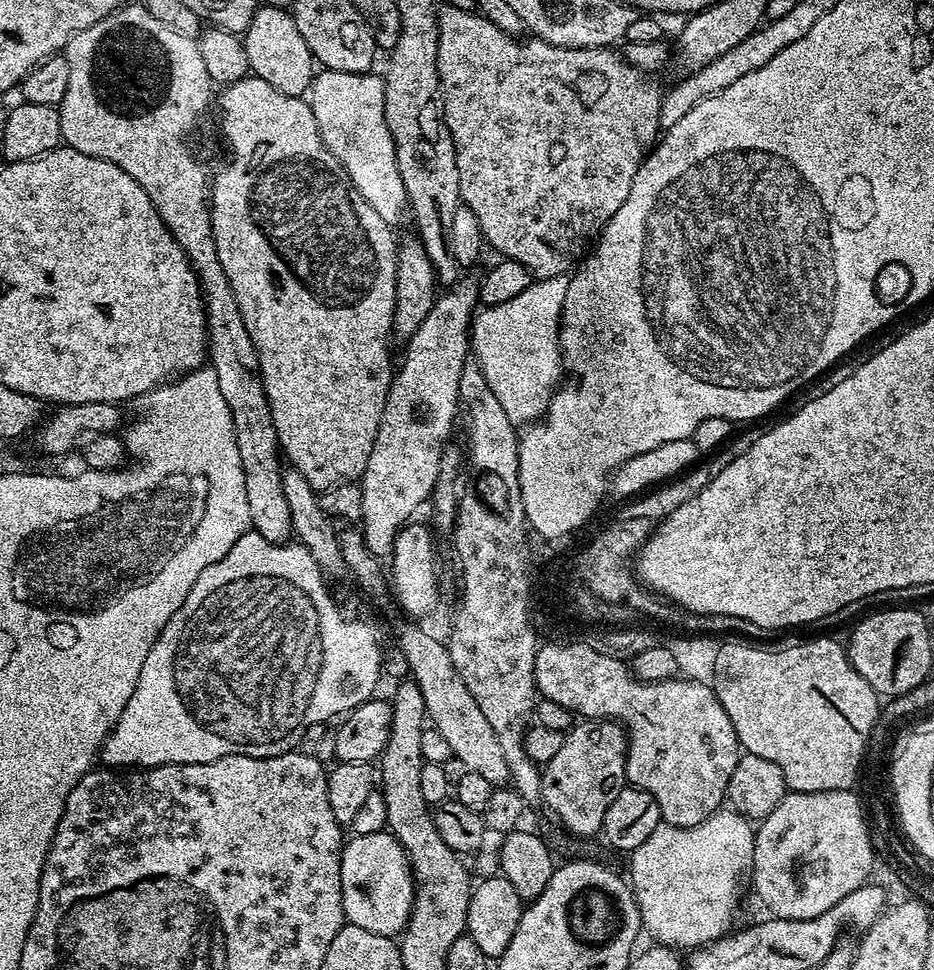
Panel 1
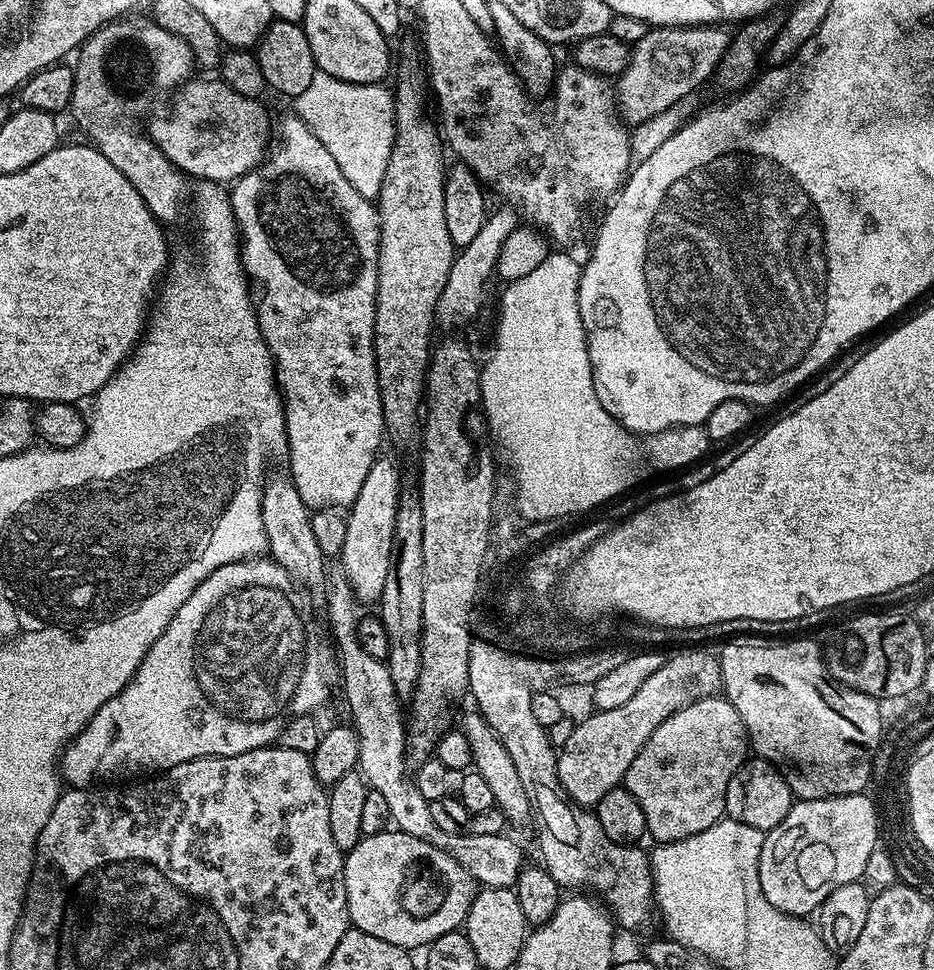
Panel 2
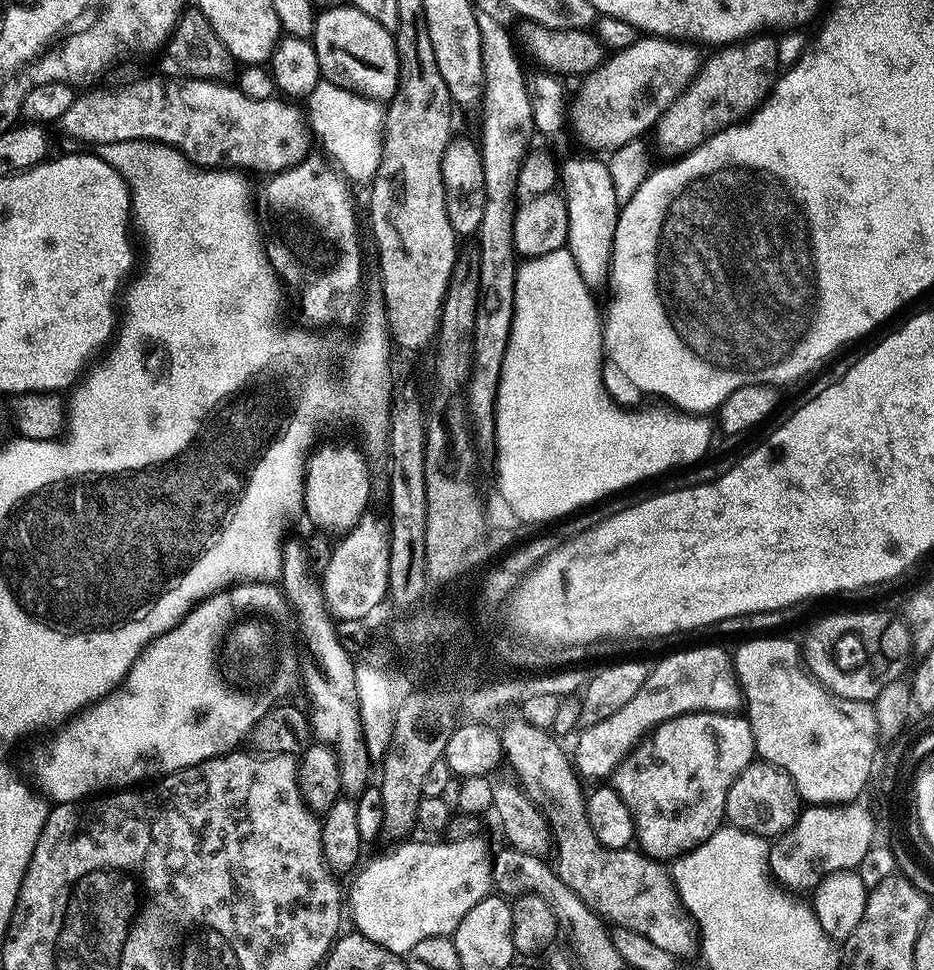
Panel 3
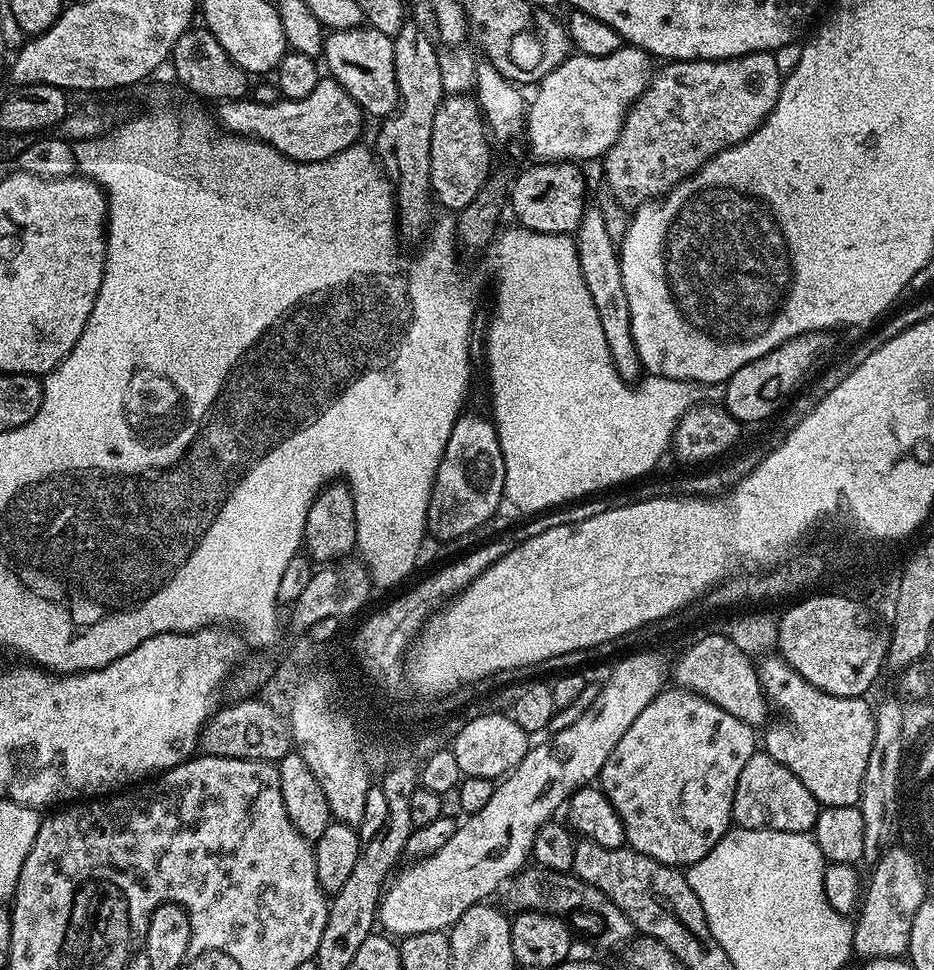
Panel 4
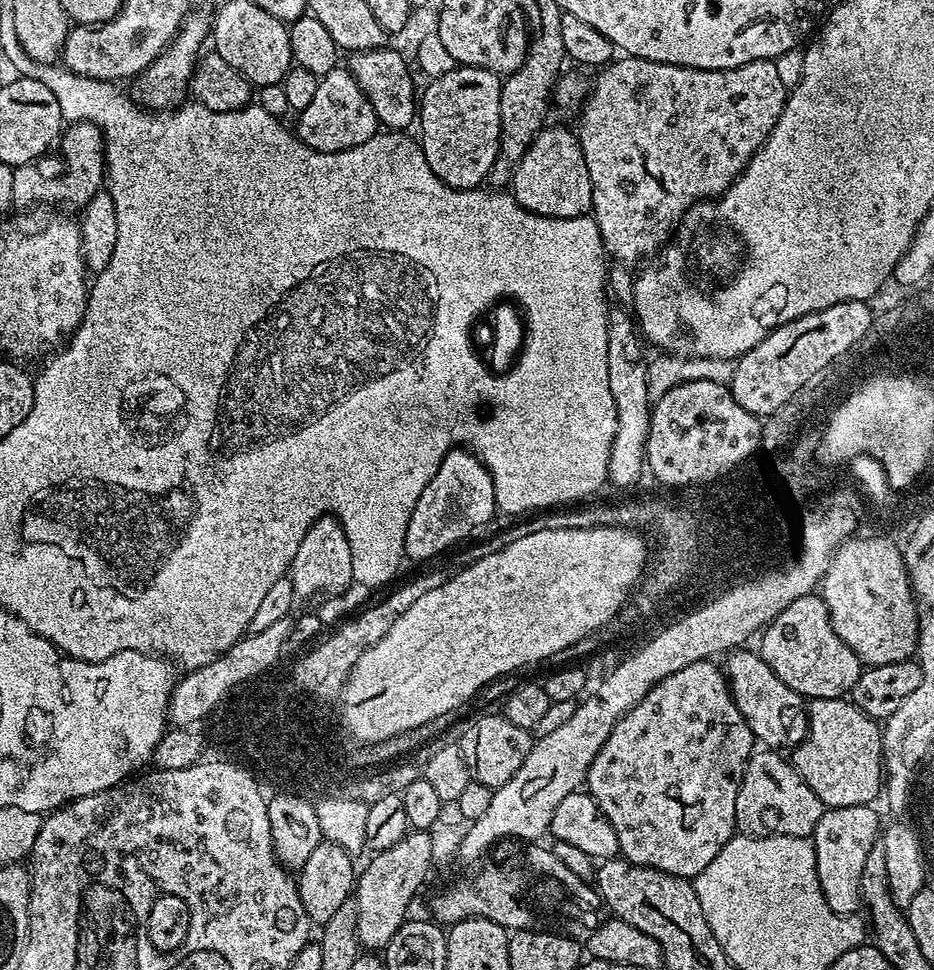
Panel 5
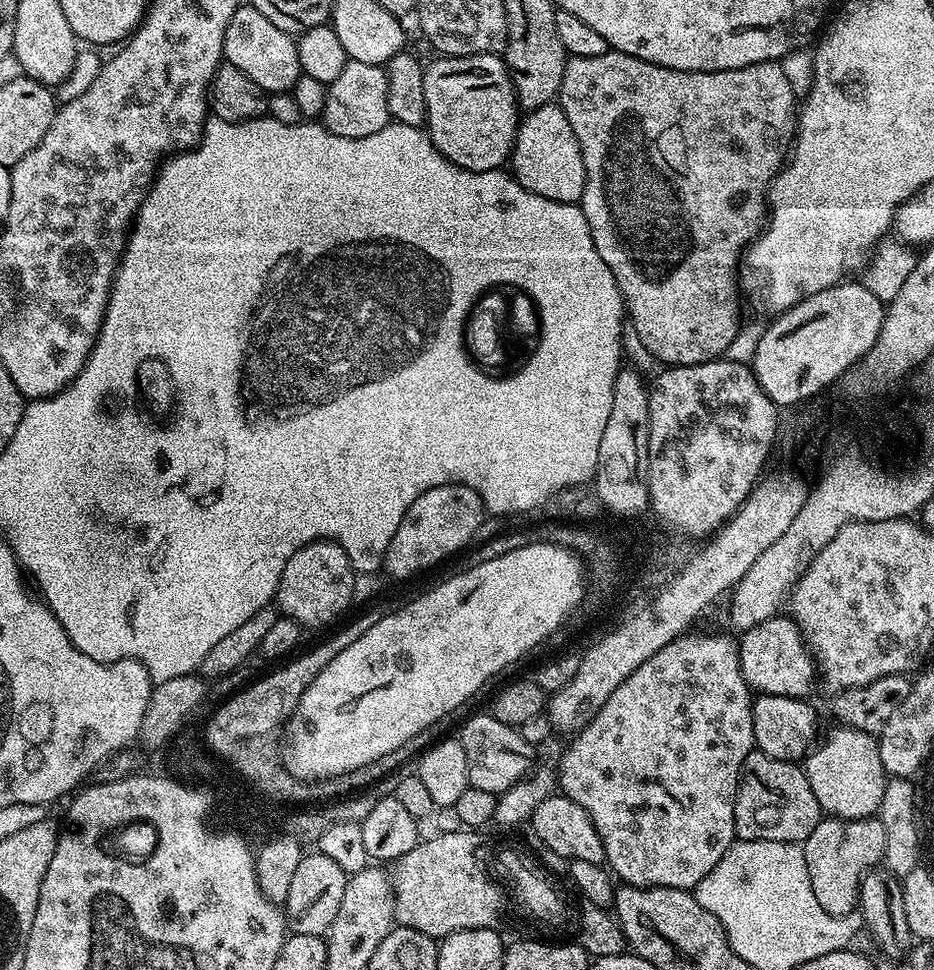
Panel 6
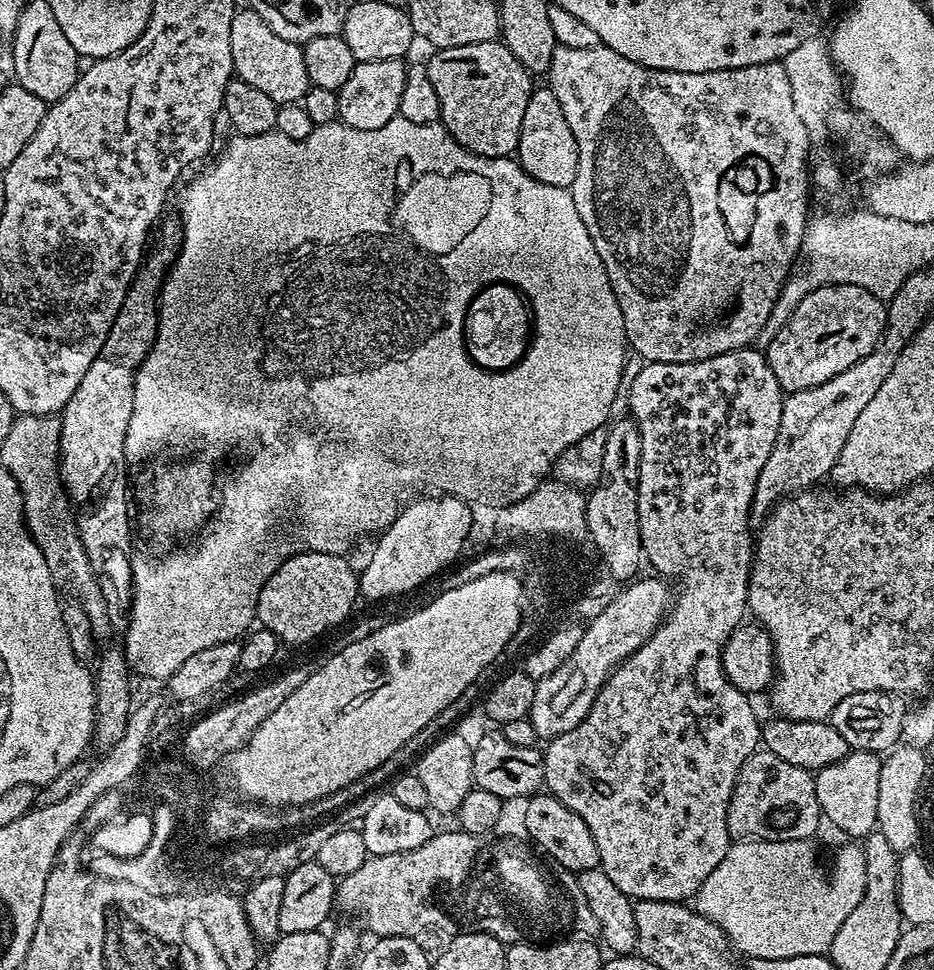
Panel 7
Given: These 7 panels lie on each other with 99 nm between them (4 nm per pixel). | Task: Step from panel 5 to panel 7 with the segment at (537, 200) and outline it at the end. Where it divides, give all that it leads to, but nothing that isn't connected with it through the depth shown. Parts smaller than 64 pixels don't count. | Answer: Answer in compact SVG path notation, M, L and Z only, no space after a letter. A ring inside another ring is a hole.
M533 87L530 102L526 102L526 114L522 117L522 134L516 152L526 174L535 180L546 182L548 186L571 189L578 174L578 142L574 142L574 130L570 130L570 122L566 122L566 114L562 114L562 106L558 106L558 98L554 98L551 88Z

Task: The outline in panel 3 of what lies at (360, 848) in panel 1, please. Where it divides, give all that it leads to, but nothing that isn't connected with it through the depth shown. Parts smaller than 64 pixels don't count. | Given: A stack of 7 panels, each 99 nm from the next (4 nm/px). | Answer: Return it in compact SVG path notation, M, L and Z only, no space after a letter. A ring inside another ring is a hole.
M416 838L409 839L403 844L397 844L385 856L374 861L373 864L365 863L362 872L355 873L356 881L352 884L352 916L356 922L355 931L359 935L370 938L370 942L378 942L378 946L382 946L386 950L397 954L407 954L414 946L418 946L418 942L422 942L426 938L438 938L439 936L451 936L456 931L458 922L462 922L462 918L466 918L466 914L470 914L470 910L474 910L474 906L478 906L478 902L482 902L482 898L486 898L494 888L492 882L492 872L494 865L494 856L488 853L486 845L480 841L480 838L473 838L462 841L452 841L445 839L442 844L419 844Z

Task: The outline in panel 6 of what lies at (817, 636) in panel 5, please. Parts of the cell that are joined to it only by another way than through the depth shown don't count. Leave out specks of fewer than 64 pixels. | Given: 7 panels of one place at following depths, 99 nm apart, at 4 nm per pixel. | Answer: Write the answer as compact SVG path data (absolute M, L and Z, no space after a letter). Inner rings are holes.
M777 614L771 616L766 622L758 622L758 626L748 628L739 637L738 647L740 649L740 673L744 675L744 680L753 693L765 696L811 697L812 687L818 684L818 665L791 615Z

